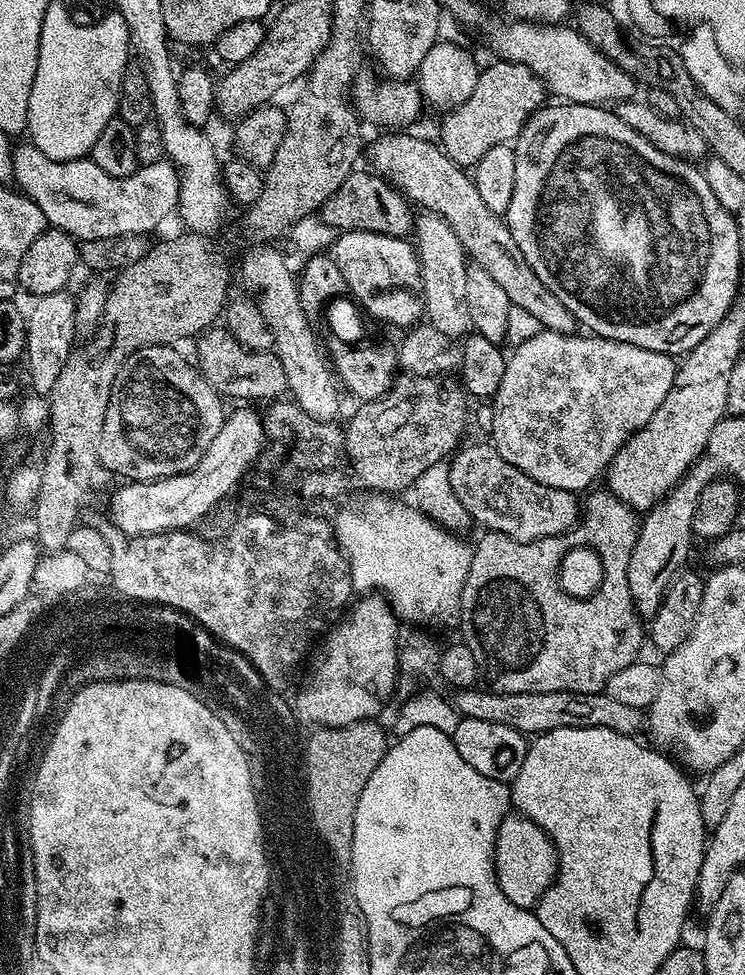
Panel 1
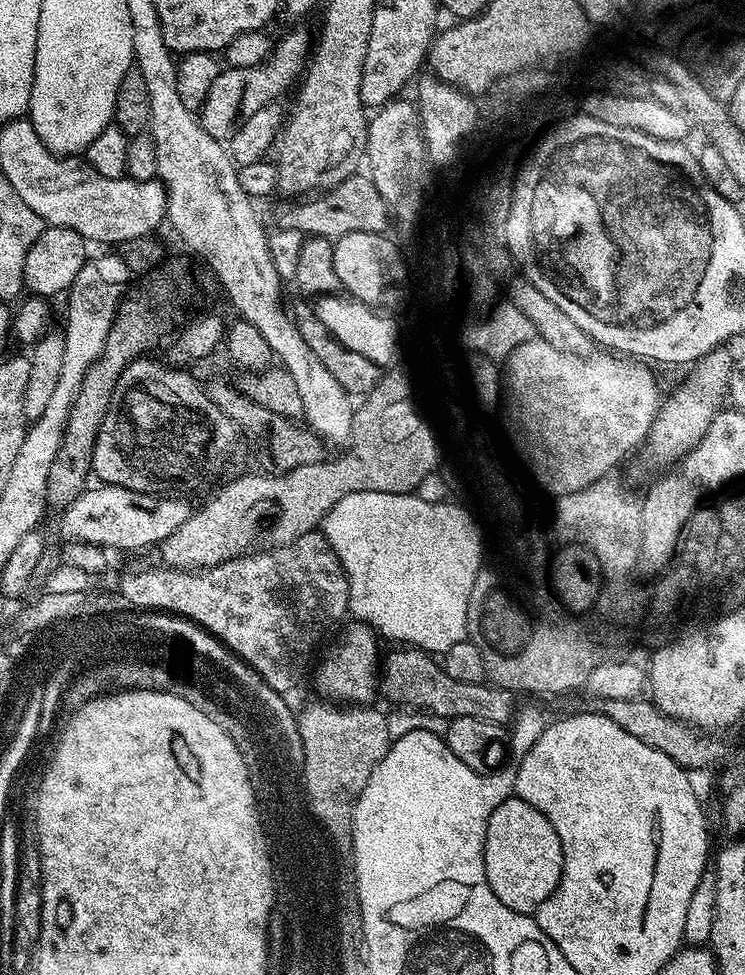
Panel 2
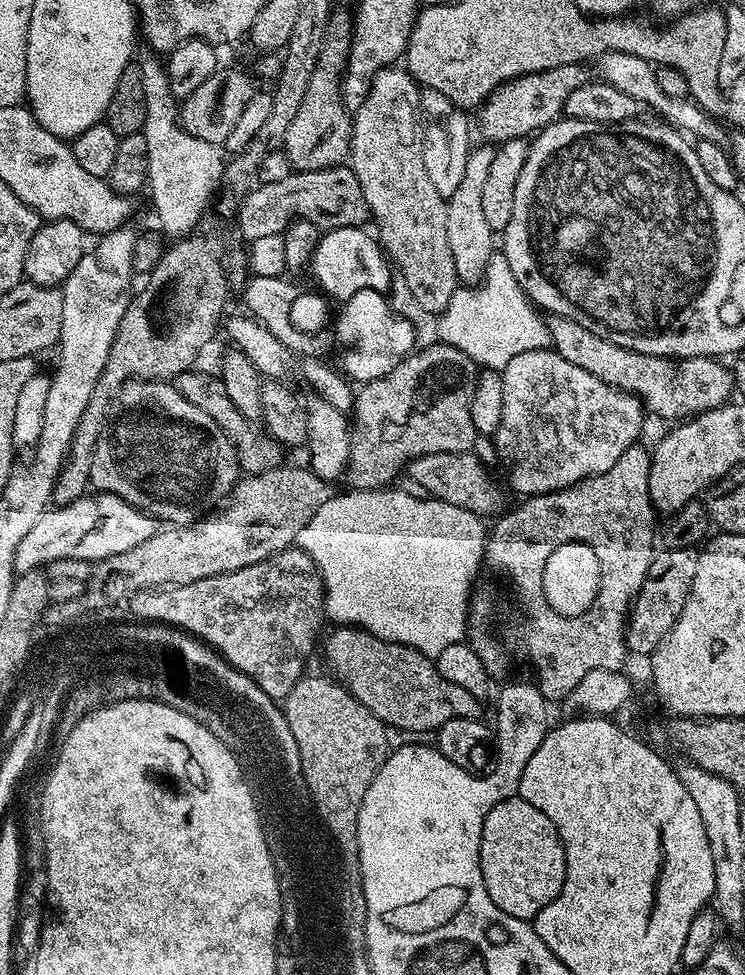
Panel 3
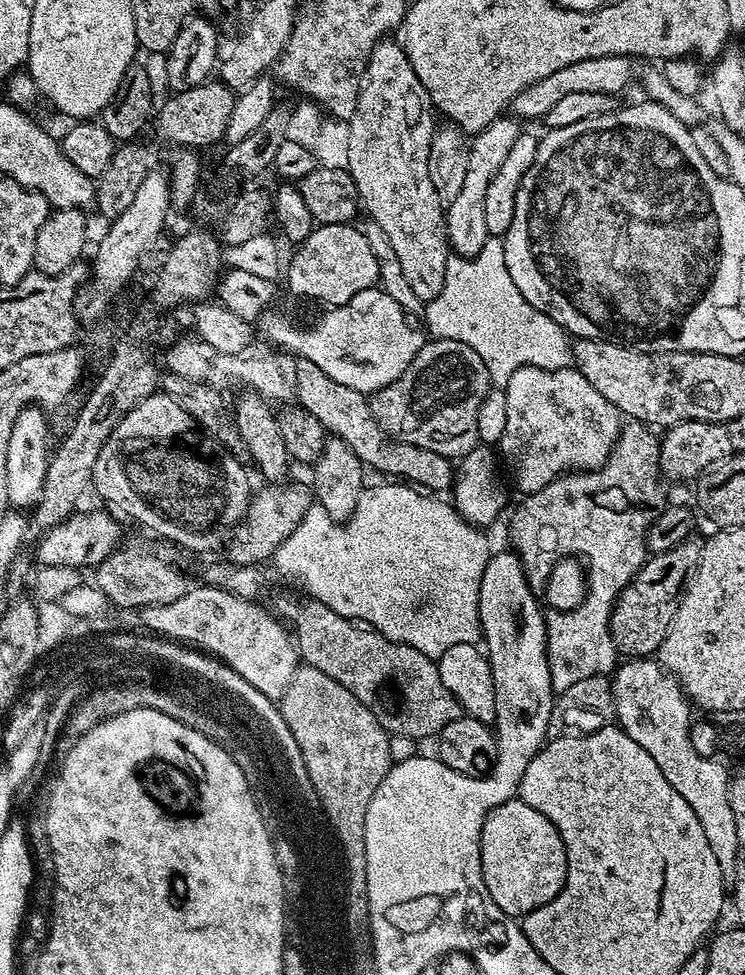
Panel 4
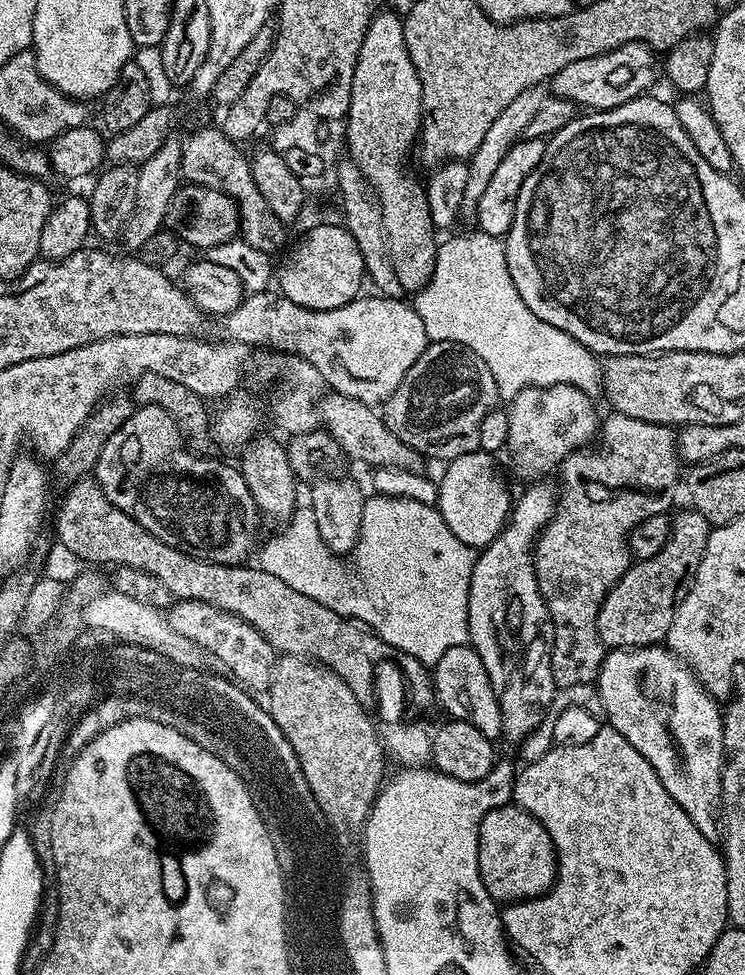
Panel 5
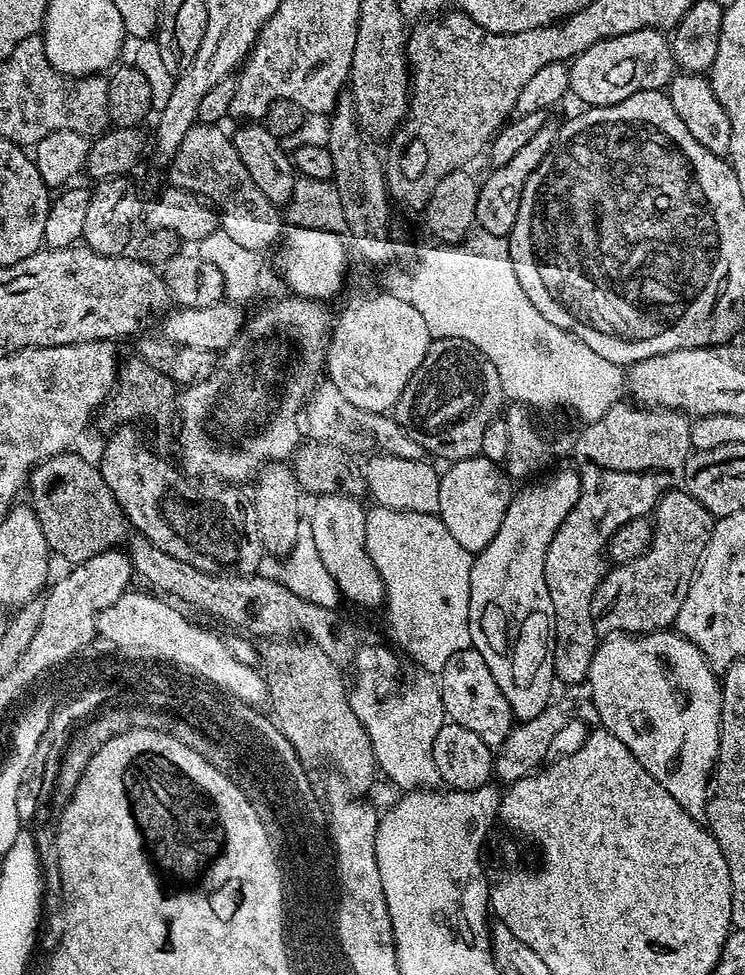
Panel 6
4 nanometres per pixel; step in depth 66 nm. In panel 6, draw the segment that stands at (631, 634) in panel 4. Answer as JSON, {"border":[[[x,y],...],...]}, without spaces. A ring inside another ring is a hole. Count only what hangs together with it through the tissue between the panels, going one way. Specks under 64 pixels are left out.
{"border":[[[669,490],[661,496],[660,501],[656,503],[654,509],[654,519],[652,520],[652,541],[650,546],[641,556],[634,558],[625,564],[618,564],[609,567],[604,574],[604,581],[594,590],[592,595],[592,621],[594,622],[594,630],[597,637],[607,638],[613,634],[643,634],[645,632],[662,632],[671,629],[675,625],[678,618],[678,610],[682,610],[682,602],[686,602],[686,594],[692,585],[692,579],[696,576],[696,570],[700,566],[700,560],[704,556],[704,551],[708,545],[708,539],[712,533],[712,525],[714,518],[706,510],[706,506],[702,506],[702,502],[698,502],[690,493],[683,490]]]}

